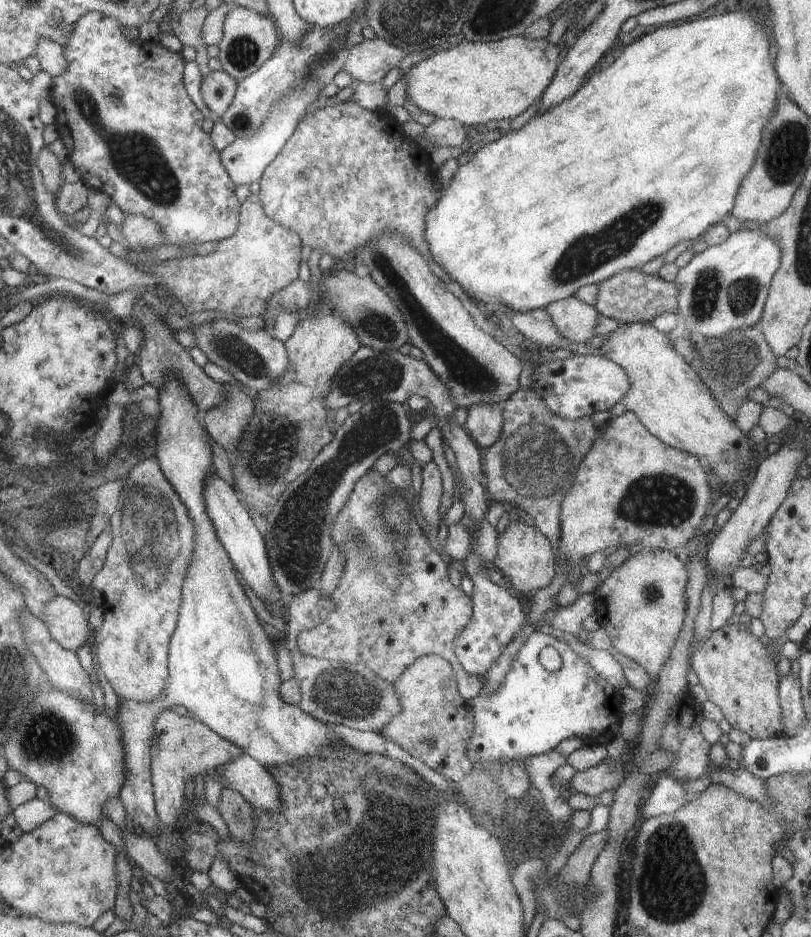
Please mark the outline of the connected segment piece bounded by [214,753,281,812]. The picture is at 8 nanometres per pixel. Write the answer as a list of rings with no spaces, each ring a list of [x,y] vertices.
[[[242,753],[228,764],[214,770],[225,779],[225,786],[240,793],[250,805],[267,811],[281,811],[279,784],[268,768],[250,755]]]

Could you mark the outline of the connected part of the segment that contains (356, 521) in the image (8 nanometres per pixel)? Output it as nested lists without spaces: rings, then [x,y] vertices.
[[[374,468],[360,477],[354,485],[354,490],[338,513],[331,530],[334,544],[345,554],[345,573],[338,588],[331,594],[335,609],[322,624],[297,636],[298,650],[311,657],[342,661],[344,664],[362,663],[380,679],[391,684],[420,657],[440,655],[452,667],[462,698],[472,702],[481,694],[483,680],[467,673],[455,653],[455,642],[472,618],[472,599],[461,588],[452,585],[448,578],[449,561],[442,552],[431,546],[414,518],[409,522],[409,529],[404,534],[397,533],[385,525],[380,514],[380,501],[381,497],[386,498],[388,494],[400,495],[410,507],[416,504],[417,498],[413,491],[392,487]]]

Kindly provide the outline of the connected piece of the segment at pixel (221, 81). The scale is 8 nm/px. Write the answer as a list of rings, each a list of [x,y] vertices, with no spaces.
[[[210,71],[201,80],[201,95],[206,106],[221,117],[234,100],[237,83],[224,71]]]

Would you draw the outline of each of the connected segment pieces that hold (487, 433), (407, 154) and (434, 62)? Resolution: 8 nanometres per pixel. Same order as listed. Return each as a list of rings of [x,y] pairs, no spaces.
[[[476,403],[468,409],[464,428],[481,450],[498,440],[503,427],[502,404]]]
[[[346,100],[335,106],[327,106],[325,108],[315,111],[312,115],[305,115],[301,118],[297,124],[292,136],[286,141],[286,144],[282,147],[282,150],[278,153],[278,156],[266,167],[262,178],[257,183],[257,192],[260,200],[263,204],[264,212],[275,221],[282,223],[284,227],[291,228],[292,231],[297,232],[298,236],[301,236],[301,241],[306,246],[312,249],[321,250],[321,258],[324,255],[333,256],[340,262],[345,259],[354,258],[356,250],[358,250],[363,244],[369,243],[374,237],[378,235],[385,235],[392,231],[402,231],[403,235],[407,236],[409,243],[427,260],[428,264],[432,268],[431,271],[442,281],[449,280],[449,277],[445,272],[437,266],[431,260],[429,254],[429,246],[425,239],[425,214],[435,207],[438,199],[440,198],[440,190],[436,191],[432,188],[432,182],[434,181],[435,167],[431,162],[431,158],[426,150],[417,147],[417,144],[413,143],[406,137],[402,131],[401,124],[386,111],[374,111],[364,110],[360,108],[358,104],[351,100]]]
[[[524,36],[506,37],[489,43],[463,40],[447,50],[430,52],[430,57],[405,73],[405,100],[412,101],[416,108],[437,119],[454,119],[469,129],[490,120],[512,120],[520,116],[536,99],[541,98],[562,57],[561,44],[552,45],[546,39],[535,41],[527,40]]]

